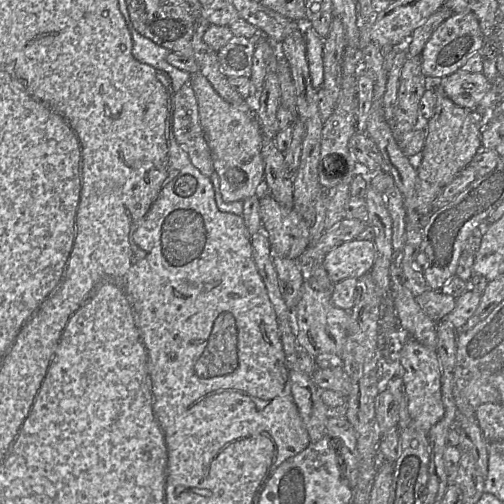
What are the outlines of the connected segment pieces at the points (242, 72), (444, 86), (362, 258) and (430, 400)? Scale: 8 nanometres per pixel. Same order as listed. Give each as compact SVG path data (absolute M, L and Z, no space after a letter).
M235 36L218 52L220 69L227 77L250 78L253 55L256 48L254 39Z
M460 69L440 80L431 80L430 87L442 91L460 107L476 109L491 89L492 83L483 73L470 73Z
M354 239L329 251L324 256L323 266L333 283L347 278L359 279L371 272L375 256L373 241Z
M405 337L399 353L399 363L409 415L416 427L428 433L445 413L441 397L440 364L436 349L428 348L411 337Z

